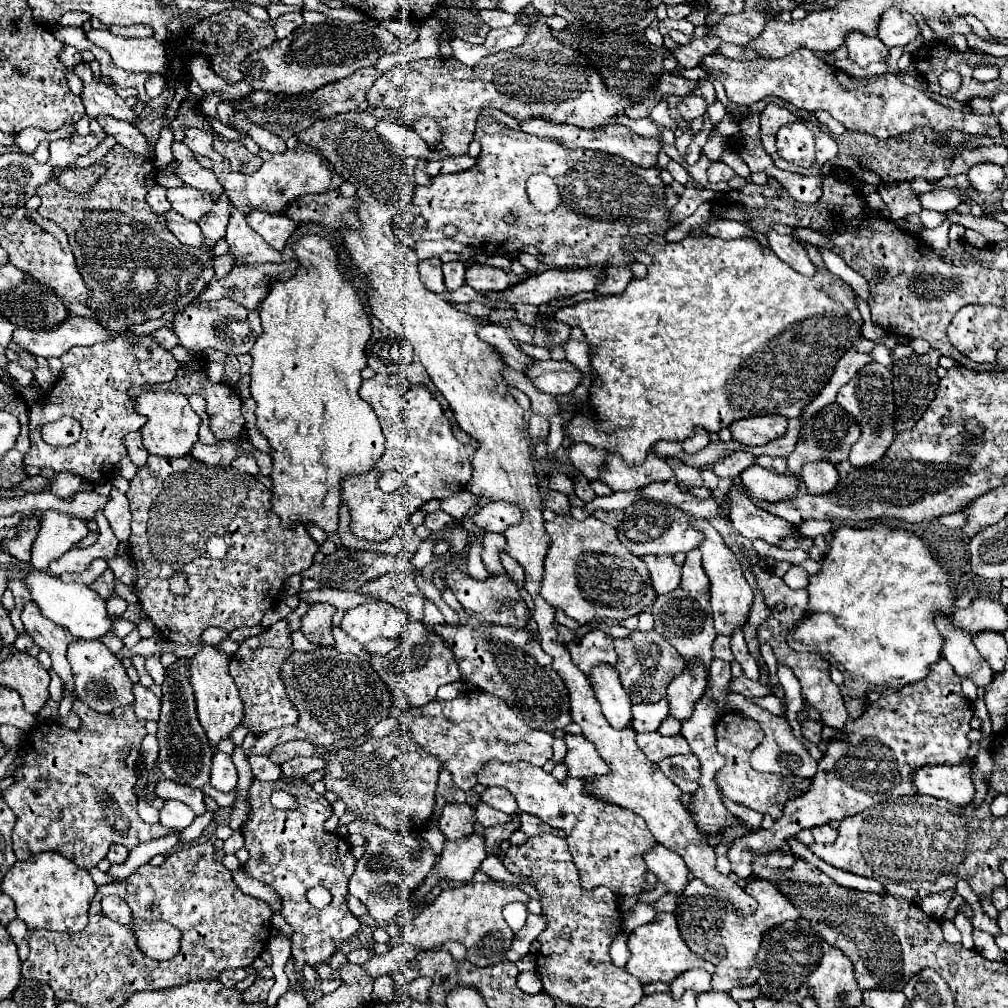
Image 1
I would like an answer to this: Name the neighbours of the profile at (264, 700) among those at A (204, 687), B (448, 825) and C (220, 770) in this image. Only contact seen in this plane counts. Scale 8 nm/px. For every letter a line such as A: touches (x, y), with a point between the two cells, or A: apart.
A: touches (237, 689)
B: apart
C: apart

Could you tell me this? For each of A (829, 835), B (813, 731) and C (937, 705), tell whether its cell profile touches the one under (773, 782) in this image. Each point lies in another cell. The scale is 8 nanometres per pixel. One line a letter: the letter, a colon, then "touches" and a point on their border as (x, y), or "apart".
A: apart
B: apart
C: touches (792, 798)

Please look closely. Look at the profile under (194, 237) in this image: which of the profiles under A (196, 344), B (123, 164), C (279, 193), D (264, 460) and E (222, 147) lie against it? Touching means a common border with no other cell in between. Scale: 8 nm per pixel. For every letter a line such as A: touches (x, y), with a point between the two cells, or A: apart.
A: apart
B: touches (199, 249)
C: apart
D: apart
E: apart

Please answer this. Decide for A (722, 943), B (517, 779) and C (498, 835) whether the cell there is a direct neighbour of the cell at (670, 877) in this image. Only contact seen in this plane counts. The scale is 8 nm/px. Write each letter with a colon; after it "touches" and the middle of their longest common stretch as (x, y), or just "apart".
A: touches (684, 888)
B: touches (644, 860)
C: apart

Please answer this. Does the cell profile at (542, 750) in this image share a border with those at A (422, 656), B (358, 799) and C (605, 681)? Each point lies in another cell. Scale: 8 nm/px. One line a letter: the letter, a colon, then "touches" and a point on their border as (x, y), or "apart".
A: touches (420, 706)
B: touches (422, 747)
C: apart

